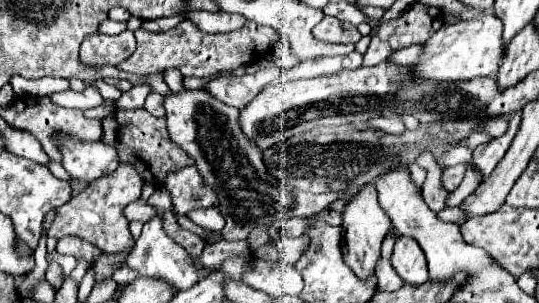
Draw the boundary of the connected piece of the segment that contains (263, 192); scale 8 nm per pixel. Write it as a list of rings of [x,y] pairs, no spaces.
[[[184,89],[180,93],[172,93],[166,97],[164,107],[170,139],[194,159],[204,185],[214,189],[218,197],[216,207],[226,219],[224,237],[230,241],[246,239],[252,229],[278,217],[310,217],[326,209],[334,199],[346,197],[346,191],[312,195],[306,191],[296,193],[296,189],[286,185],[282,189],[282,185],[272,175],[268,175],[262,163],[262,151],[256,147],[256,143],[252,143],[252,139],[244,135],[238,123],[240,111],[220,103],[202,89]]]

